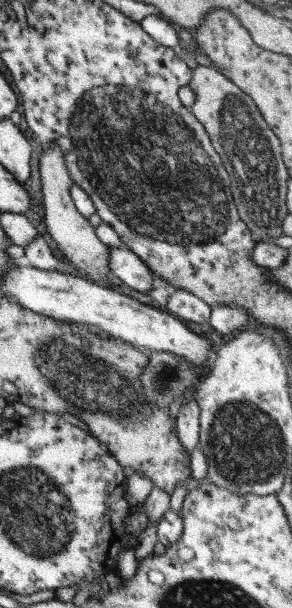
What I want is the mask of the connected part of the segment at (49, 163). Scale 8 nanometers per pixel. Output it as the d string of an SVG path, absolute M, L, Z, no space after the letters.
M51 144L49 148L43 150L40 158L40 176L42 179L42 192L44 193L43 207L45 207L45 225L50 233L51 239L55 241L57 249L61 251L70 267L81 278L85 278L93 284L107 287L109 289L118 289L111 287L109 281L110 269L110 249L97 238L95 228L91 226L89 220L75 207L70 196L70 185L74 182L67 171L64 155L57 144Z

